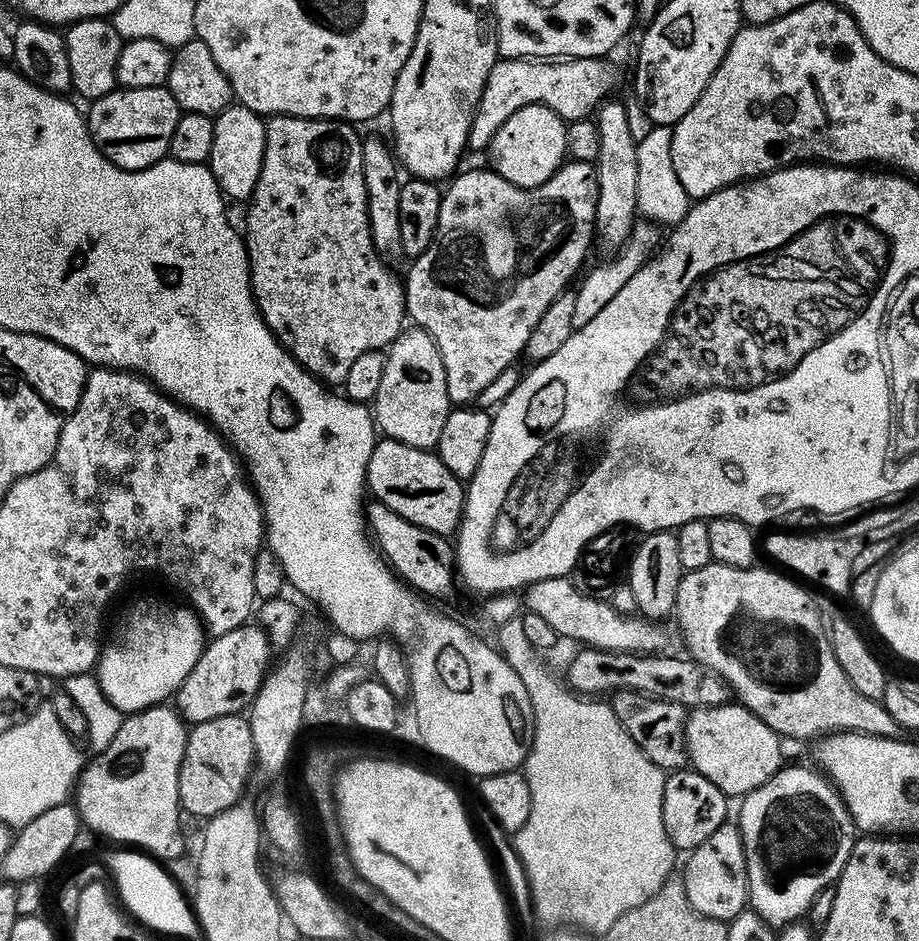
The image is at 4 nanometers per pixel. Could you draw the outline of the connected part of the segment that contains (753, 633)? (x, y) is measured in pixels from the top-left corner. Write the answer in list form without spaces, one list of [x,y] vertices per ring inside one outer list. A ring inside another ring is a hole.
[[[713,562],[702,566],[702,570],[690,570],[681,575],[678,582],[678,594],[676,595],[674,621],[676,620],[681,634],[684,635],[684,644],[688,647],[687,655],[691,659],[697,660],[702,666],[712,670],[714,674],[721,676],[728,683],[729,693],[744,707],[751,710],[755,716],[762,718],[762,722],[766,722],[766,726],[770,726],[770,730],[774,730],[782,738],[793,736],[796,740],[810,739],[809,741],[811,741],[813,738],[826,736],[830,732],[861,732],[871,736],[899,737],[902,732],[900,724],[894,722],[894,718],[890,718],[890,714],[884,709],[883,703],[858,694],[858,690],[854,690],[850,678],[846,678],[842,666],[838,666],[838,658],[834,658],[832,643],[828,641],[826,624],[820,621],[819,610],[812,605],[811,598],[799,588],[801,585],[795,579],[785,575],[783,571],[771,572],[768,568],[760,567],[739,568],[738,566],[726,566]]]

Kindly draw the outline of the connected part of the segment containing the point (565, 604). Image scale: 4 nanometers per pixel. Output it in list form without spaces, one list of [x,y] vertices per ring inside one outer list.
[[[568,576],[546,578],[534,582],[523,593],[524,608],[539,614],[549,626],[554,626],[557,637],[577,640],[577,645],[601,648],[611,652],[639,652],[656,654],[664,644],[664,632],[659,623],[639,615],[624,615],[612,608],[608,600],[595,600],[572,585]]]

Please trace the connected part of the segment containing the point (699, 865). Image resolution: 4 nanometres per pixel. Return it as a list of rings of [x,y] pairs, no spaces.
[[[725,822],[721,828],[714,830],[702,846],[687,853],[684,864],[684,889],[690,906],[706,918],[730,921],[742,914],[749,907],[748,879],[746,878],[746,858],[740,837],[739,827],[735,823]]]

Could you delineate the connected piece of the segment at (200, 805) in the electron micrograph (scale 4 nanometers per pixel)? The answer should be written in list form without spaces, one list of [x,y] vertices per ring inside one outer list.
[[[236,713],[193,725],[179,768],[178,792],[183,811],[208,820],[239,803],[250,770],[254,768],[252,732],[247,717]]]

